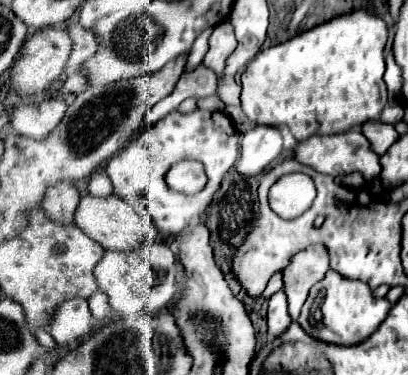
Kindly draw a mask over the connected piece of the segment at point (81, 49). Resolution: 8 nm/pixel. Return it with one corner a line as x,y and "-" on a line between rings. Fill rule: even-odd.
79,24
69,28
71,40
73,40
73,52
71,58
67,62
67,72
75,72
83,66
83,62
87,62
87,58
93,58
95,50
99,48
95,42
95,34
91,34
91,30
81,28

